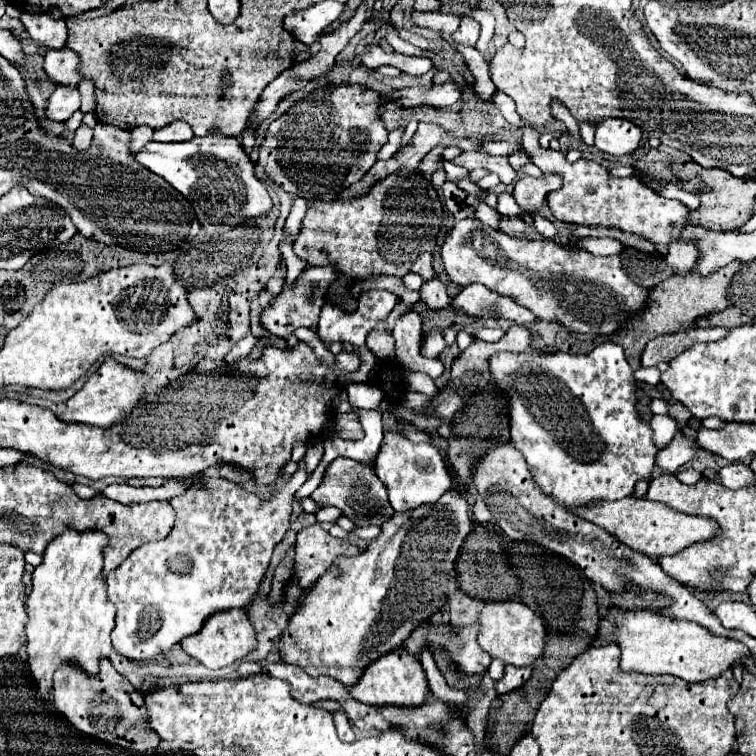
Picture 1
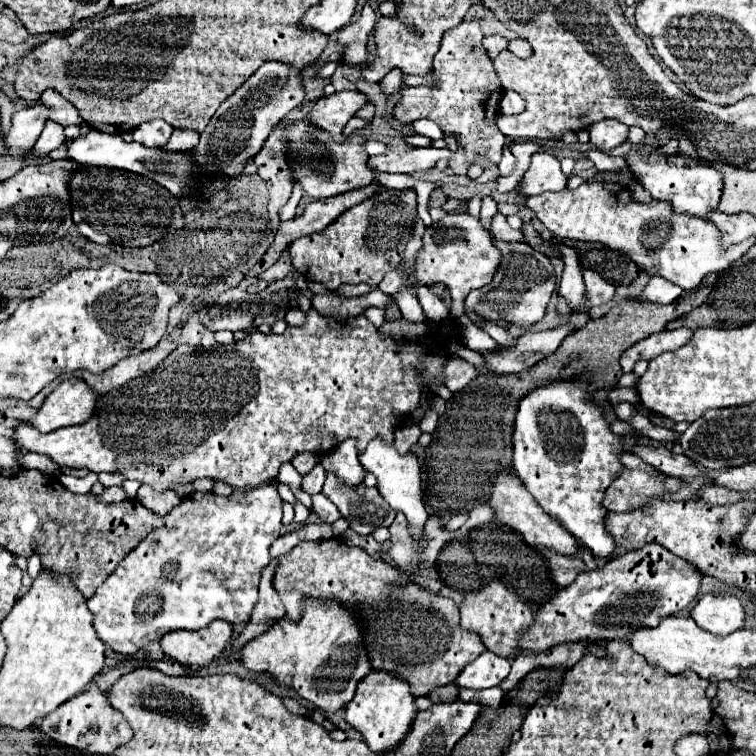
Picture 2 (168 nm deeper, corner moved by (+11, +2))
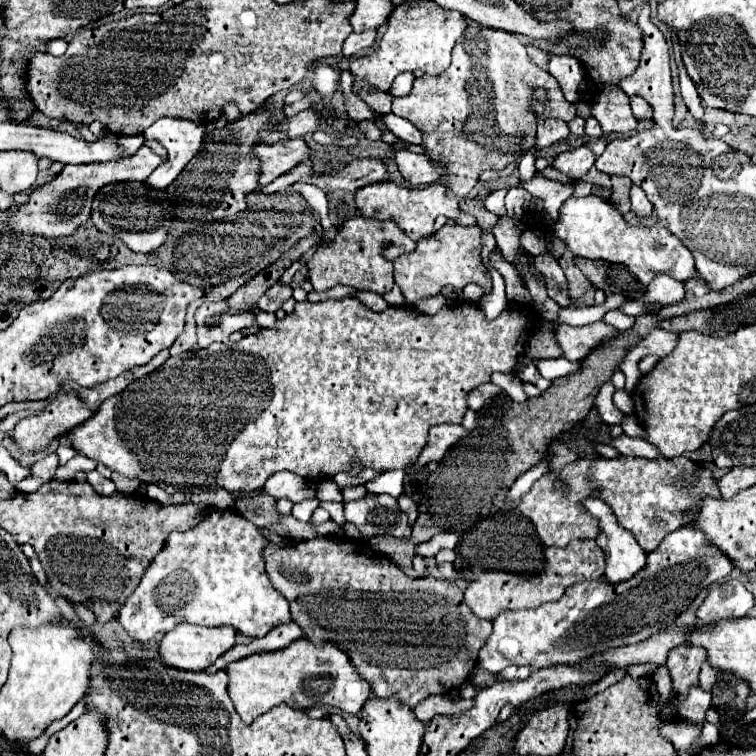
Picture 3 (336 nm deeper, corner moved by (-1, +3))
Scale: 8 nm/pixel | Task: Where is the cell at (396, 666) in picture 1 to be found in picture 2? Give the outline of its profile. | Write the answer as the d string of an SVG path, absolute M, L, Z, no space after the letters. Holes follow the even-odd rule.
M370 671L358 685L354 699L346 705L346 721L362 733L366 745L378 755L394 751L406 737L414 719L416 705L410 689L404 685L404 681L400 681L400 677L392 677L388 673Z

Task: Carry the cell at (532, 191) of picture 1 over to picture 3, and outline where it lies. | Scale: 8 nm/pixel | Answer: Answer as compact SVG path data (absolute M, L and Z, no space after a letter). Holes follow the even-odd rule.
M582 146L572 152L562 152L560 156L556 156L552 168L566 174L570 180L580 180L594 166L594 162L596 162L594 154L586 146Z

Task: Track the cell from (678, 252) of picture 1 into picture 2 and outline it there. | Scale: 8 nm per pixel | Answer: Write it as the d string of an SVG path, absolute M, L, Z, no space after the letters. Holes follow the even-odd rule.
M652 277L646 287L640 293L642 303L658 303L658 305L668 305L676 301L682 295L682 289L670 281L664 281L662 277Z

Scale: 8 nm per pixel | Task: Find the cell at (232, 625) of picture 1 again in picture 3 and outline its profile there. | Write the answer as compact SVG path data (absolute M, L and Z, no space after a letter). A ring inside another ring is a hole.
M178 624L174 630L170 630L162 642L160 642L160 658L164 664L180 670L204 670L214 660L218 660L224 652L228 652L236 642L236 630L234 628L208 628L208 626L194 626L194 624Z

